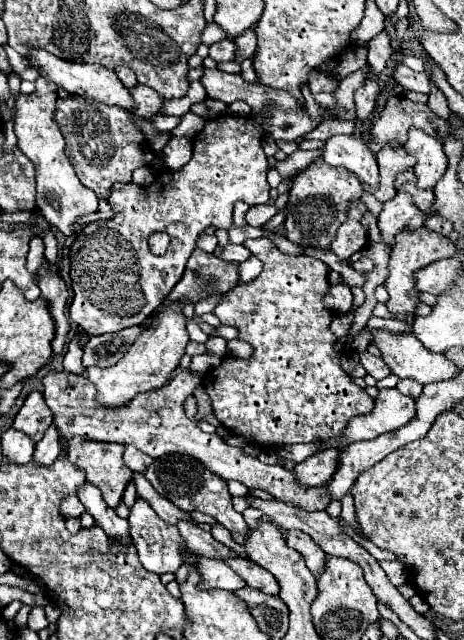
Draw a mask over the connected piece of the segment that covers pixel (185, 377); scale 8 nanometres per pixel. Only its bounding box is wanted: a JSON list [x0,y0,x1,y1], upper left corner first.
[42,370,330,510]

